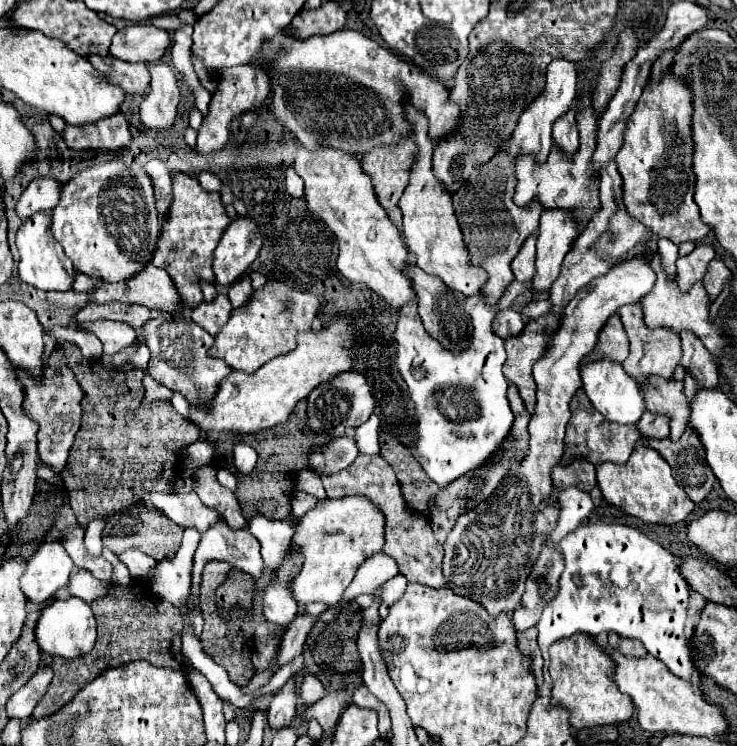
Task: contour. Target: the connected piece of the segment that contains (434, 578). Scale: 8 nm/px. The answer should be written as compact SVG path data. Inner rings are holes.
M359 455L355 463L351 463L347 469L331 475L321 477L323 487L327 491L327 499L341 499L349 495L361 495L367 497L373 505L381 509L385 515L385 545L383 551L391 555L397 561L399 573L407 577L409 583L423 583L429 587L445 587L445 577L441 571L441 559L443 559L443 547L435 541L431 525L427 517L415 509L411 509L401 493L401 485L395 477L395 471L391 465L381 457L363 457Z

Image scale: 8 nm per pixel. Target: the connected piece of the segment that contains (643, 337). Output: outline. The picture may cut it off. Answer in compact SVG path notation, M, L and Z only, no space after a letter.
M627 305L619 309L619 319L629 337L629 357L621 363L625 373L633 377L641 387L647 385L649 377L657 375L663 379L673 379L673 369L681 361L681 339L669 327L647 327L643 311L639 305Z

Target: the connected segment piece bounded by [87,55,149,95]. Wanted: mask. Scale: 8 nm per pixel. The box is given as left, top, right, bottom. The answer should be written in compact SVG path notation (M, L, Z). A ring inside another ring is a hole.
M89 55L87 57L95 71L107 77L111 85L121 87L127 95L141 95L145 93L149 85L149 69L143 63L125 63L113 57L101 57L101 55Z

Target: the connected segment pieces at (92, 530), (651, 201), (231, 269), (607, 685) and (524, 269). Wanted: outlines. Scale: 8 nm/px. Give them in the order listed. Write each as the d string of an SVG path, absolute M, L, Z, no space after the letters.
M110 515L107 517L97 517L91 521L91 525L87 527L87 531L85 531L85 549L87 549L87 553L91 555L91 557L99 557L101 555L101 529L104 529L106 526L106 522L108 521Z
M671 71L659 83L647 81L639 103L627 121L625 143L617 153L615 163L623 177L623 201L627 211L639 219L649 229L649 233L679 245L685 241L701 241L711 231L711 227L701 221L699 207L693 201L695 175L691 173L691 91L681 81L675 81Z
M239 215L237 219L231 219L215 249L215 281L221 285L231 285L237 281L257 259L261 247L263 233L253 217Z
M587 633L571 635L563 641L555 641L549 647L551 665L549 673L553 679L553 701L565 705L571 711L571 725L575 729L595 727L595 725L617 725L629 721L633 715L633 701L631 697L619 693L613 675L615 675L615 661L611 655L595 643L595 639Z
M535 235L527 237L527 241L523 243L515 261L511 263L511 269L519 283L529 283L535 275L535 241L537 241Z

